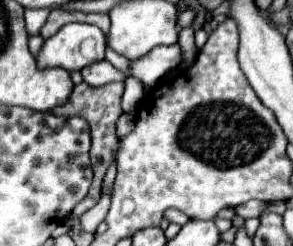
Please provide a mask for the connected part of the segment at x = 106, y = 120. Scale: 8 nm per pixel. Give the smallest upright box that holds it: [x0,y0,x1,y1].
[52,82,124,214]

